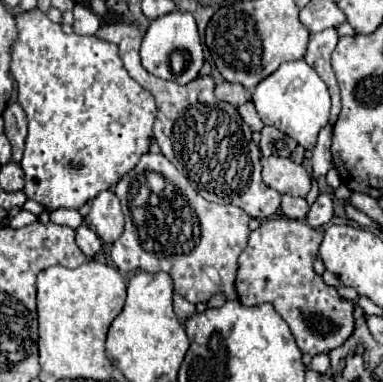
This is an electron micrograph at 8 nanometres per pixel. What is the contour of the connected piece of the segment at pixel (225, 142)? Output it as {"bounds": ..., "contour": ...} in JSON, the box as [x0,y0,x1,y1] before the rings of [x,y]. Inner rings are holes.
{"bounds":[97,20,281,220],"contour":[[[125,20],[103,24],[97,34],[99,40],[111,42],[119,48],[119,56],[125,64],[125,70],[133,80],[147,88],[157,100],[157,120],[155,120],[155,140],[161,152],[183,170],[195,186],[195,190],[209,202],[233,204],[243,208],[251,218],[269,220],[275,216],[281,204],[281,194],[271,190],[261,178],[261,150],[251,138],[251,128],[241,120],[237,108],[219,102],[213,94],[215,78],[199,74],[189,84],[181,86],[171,80],[161,80],[151,76],[139,60],[139,44],[143,32]],[[207,104],[207,106],[197,106]]]}

